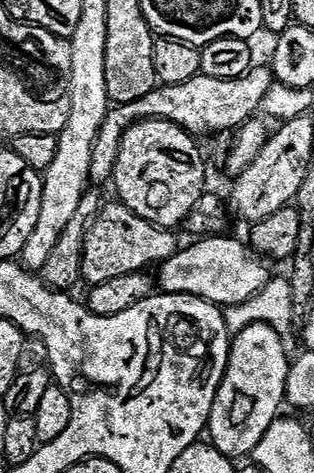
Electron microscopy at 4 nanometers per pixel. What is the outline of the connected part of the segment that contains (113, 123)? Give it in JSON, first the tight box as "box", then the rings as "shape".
{"box":[91,66,273,183],"shape":[[[252,66],[248,75],[242,75],[229,81],[221,81],[217,77],[200,74],[193,81],[185,81],[185,85],[160,86],[150,91],[141,101],[115,105],[110,108],[105,121],[99,130],[99,139],[95,143],[95,152],[91,162],[91,183],[103,183],[115,174],[115,162],[118,150],[121,149],[122,138],[131,126],[139,120],[165,119],[175,123],[195,137],[202,137],[206,131],[228,131],[236,129],[256,118],[262,108],[265,97],[273,82],[273,75],[266,66]]]}

